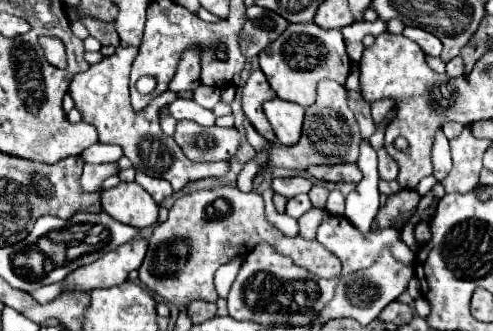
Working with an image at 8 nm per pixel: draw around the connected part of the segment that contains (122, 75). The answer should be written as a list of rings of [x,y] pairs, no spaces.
[[[119,46],[115,54],[103,58],[101,62],[93,64],[87,72],[75,74],[69,84],[69,94],[75,102],[75,108],[81,112],[83,120],[93,124],[99,134],[99,142],[103,144],[117,144],[125,148],[125,156],[133,162],[133,166],[149,176],[157,176],[169,180],[173,190],[181,190],[189,182],[197,182],[203,178],[221,178],[229,172],[229,162],[201,162],[195,164],[185,158],[177,142],[163,134],[159,126],[159,108],[173,102],[177,96],[175,92],[163,92],[155,98],[141,114],[135,114],[129,102],[129,72],[131,64],[137,56],[137,48]]]

